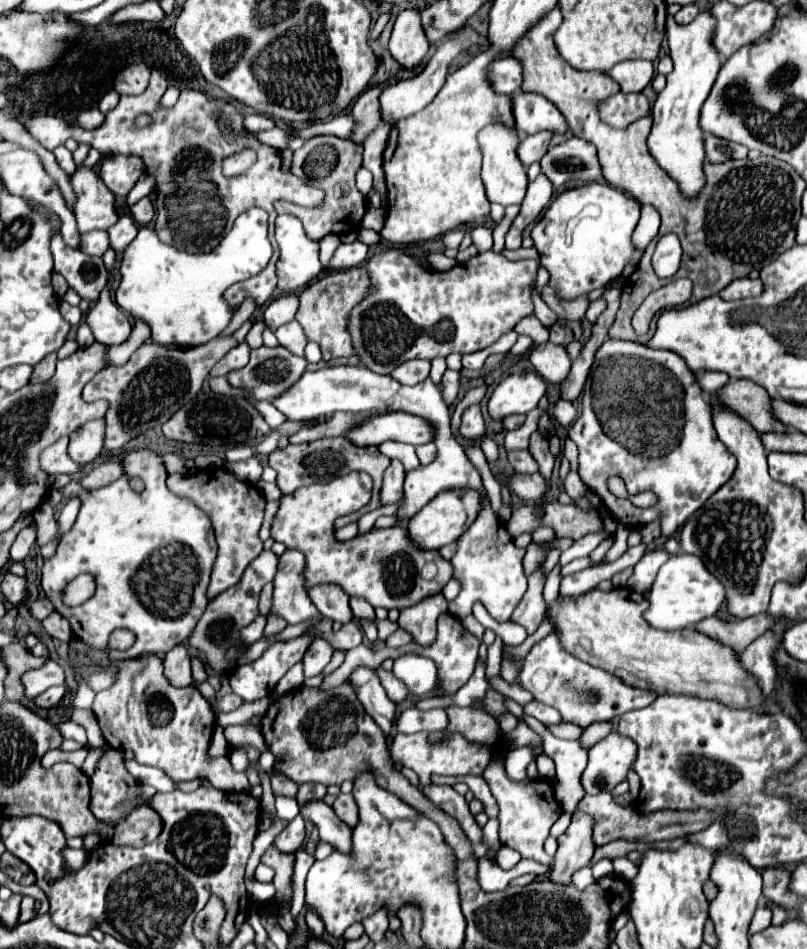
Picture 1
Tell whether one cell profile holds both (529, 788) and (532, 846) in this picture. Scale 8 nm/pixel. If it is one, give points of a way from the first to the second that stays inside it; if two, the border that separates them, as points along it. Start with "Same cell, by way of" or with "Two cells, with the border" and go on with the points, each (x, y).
Same cell, by way of (537, 818)

